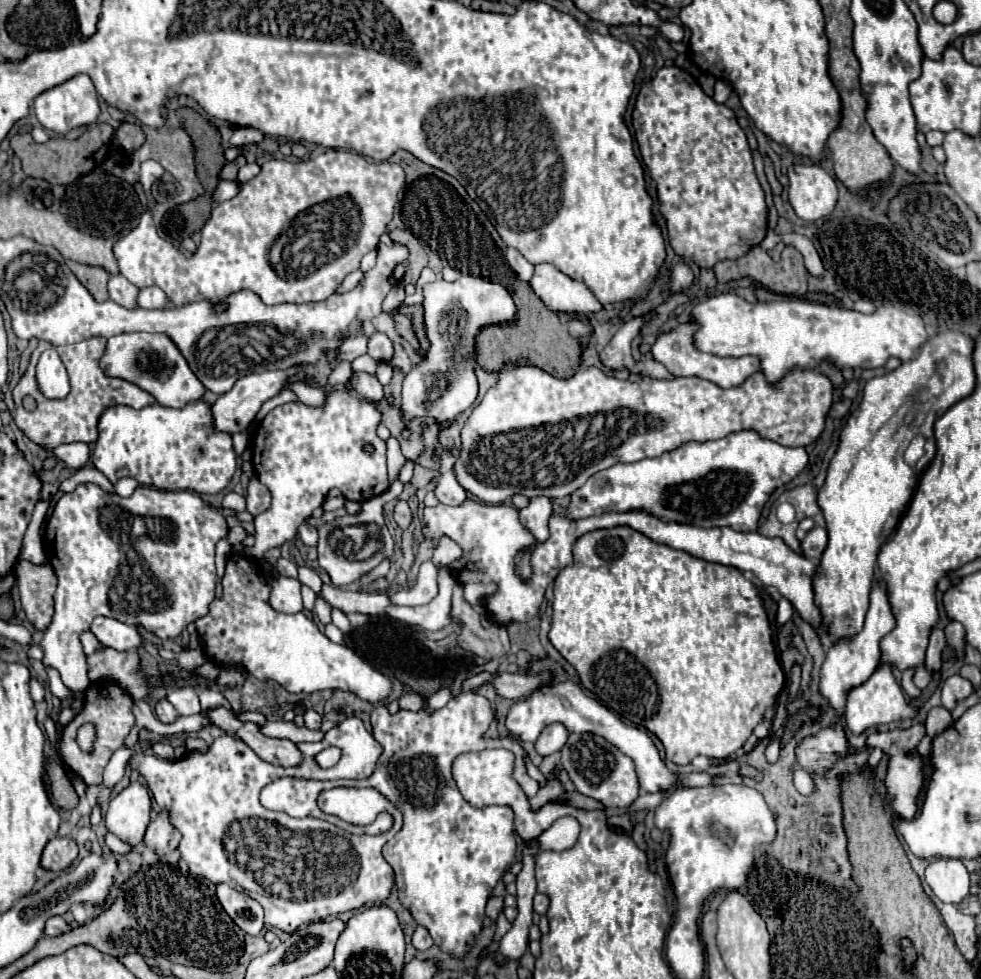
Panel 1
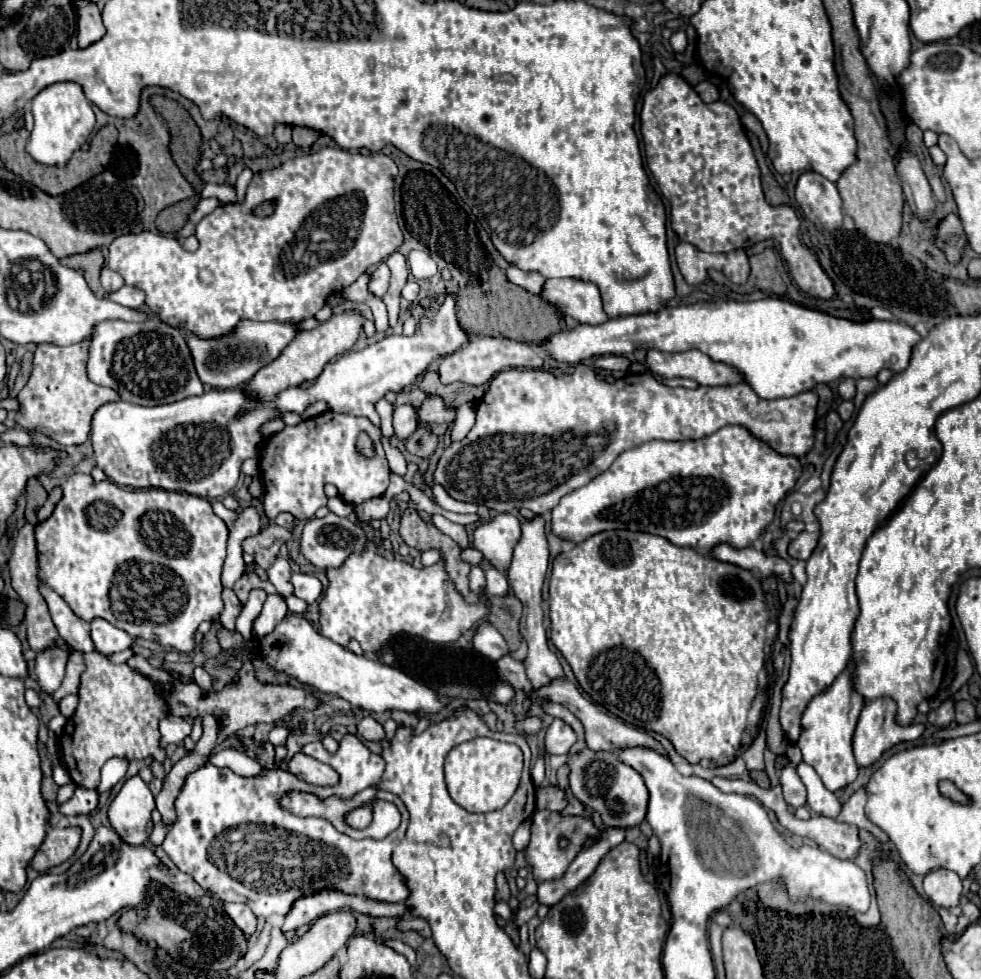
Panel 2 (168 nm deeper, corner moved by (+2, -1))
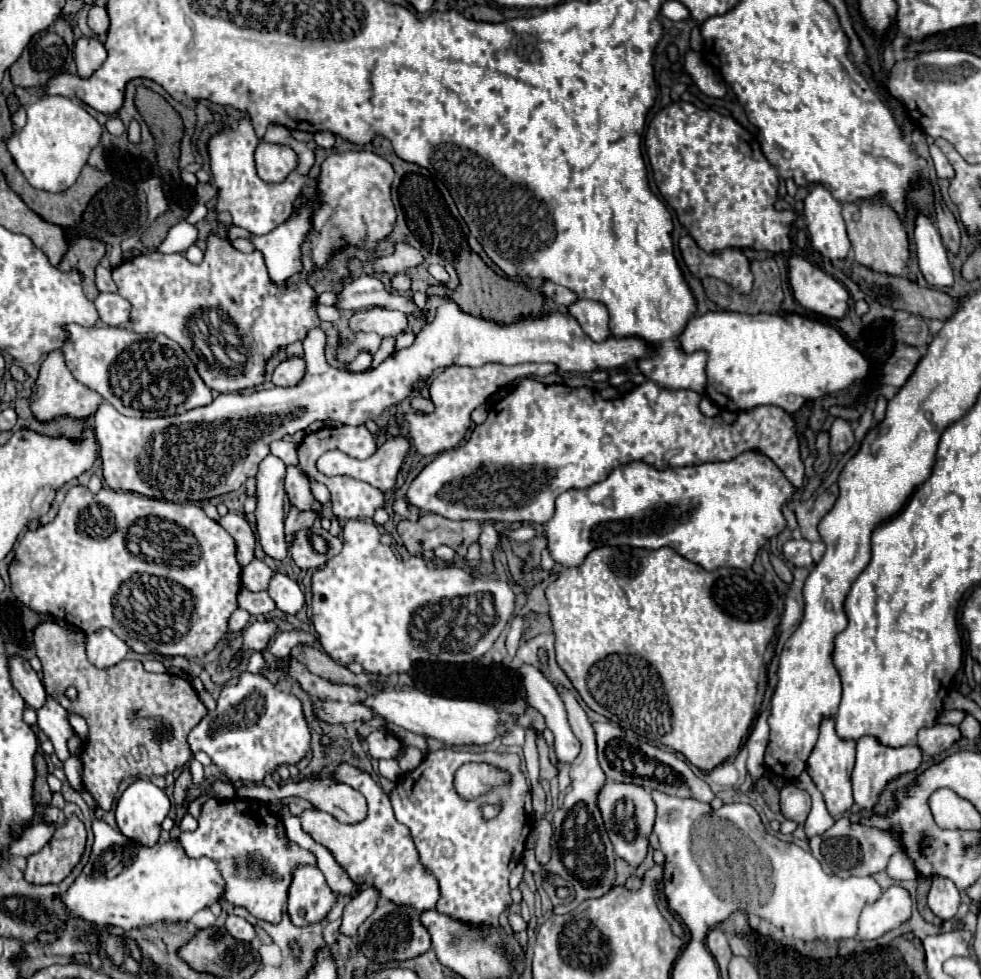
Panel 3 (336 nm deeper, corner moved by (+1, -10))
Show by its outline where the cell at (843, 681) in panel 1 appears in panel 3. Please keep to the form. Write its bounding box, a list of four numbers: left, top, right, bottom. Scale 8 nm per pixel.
[807,720,855,820]

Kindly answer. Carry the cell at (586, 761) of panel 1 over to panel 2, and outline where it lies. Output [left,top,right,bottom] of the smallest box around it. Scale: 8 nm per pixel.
[566,735,648,827]

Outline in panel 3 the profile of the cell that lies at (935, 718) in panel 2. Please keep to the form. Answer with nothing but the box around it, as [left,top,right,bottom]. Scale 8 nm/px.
[917,724,961,756]

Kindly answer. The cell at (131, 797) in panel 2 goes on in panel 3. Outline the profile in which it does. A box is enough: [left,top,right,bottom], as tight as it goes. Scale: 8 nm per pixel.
[115,780,171,846]

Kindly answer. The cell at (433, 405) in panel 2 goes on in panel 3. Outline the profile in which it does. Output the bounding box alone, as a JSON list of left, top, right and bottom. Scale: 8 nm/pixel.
[403,364,557,456]

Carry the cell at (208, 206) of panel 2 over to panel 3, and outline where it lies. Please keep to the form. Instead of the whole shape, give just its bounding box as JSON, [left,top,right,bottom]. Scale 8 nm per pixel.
[159,222,197,254]

